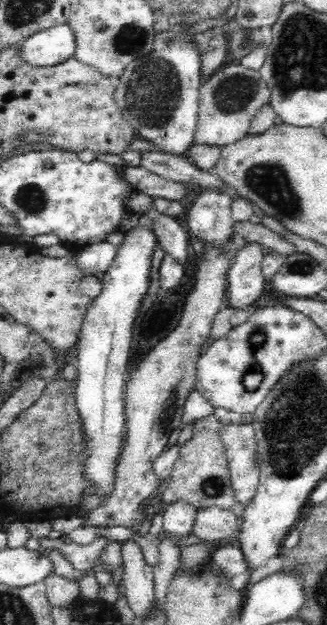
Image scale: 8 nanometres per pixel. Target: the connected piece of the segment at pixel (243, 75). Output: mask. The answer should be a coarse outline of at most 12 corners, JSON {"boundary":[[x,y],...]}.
{"boundary":[[221,68],[200,87],[192,145],[248,135],[271,103],[259,71]]}

